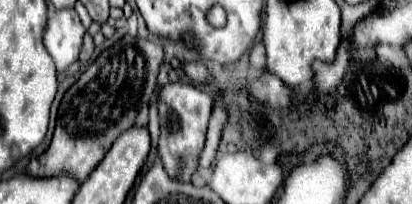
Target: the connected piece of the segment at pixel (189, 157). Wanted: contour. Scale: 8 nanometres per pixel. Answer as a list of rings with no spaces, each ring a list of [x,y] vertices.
[[[168,83],[162,87],[158,101],[158,117],[160,117],[158,153],[170,177],[190,181],[190,175],[198,167],[198,155],[204,147],[210,111],[212,111],[212,97],[206,91],[190,83]]]

